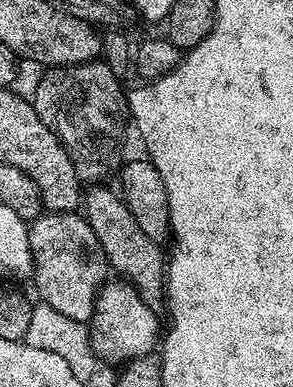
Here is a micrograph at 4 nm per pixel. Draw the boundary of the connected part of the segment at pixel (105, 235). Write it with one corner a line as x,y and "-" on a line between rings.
96,183
92,189
83,194
82,216
90,223
94,235
98,235
98,243
108,260
109,270
116,270
129,284
135,287
139,298
146,307
161,314
166,307
166,253
138,223
134,223
134,215
126,207
124,198
115,188
104,189
103,184

